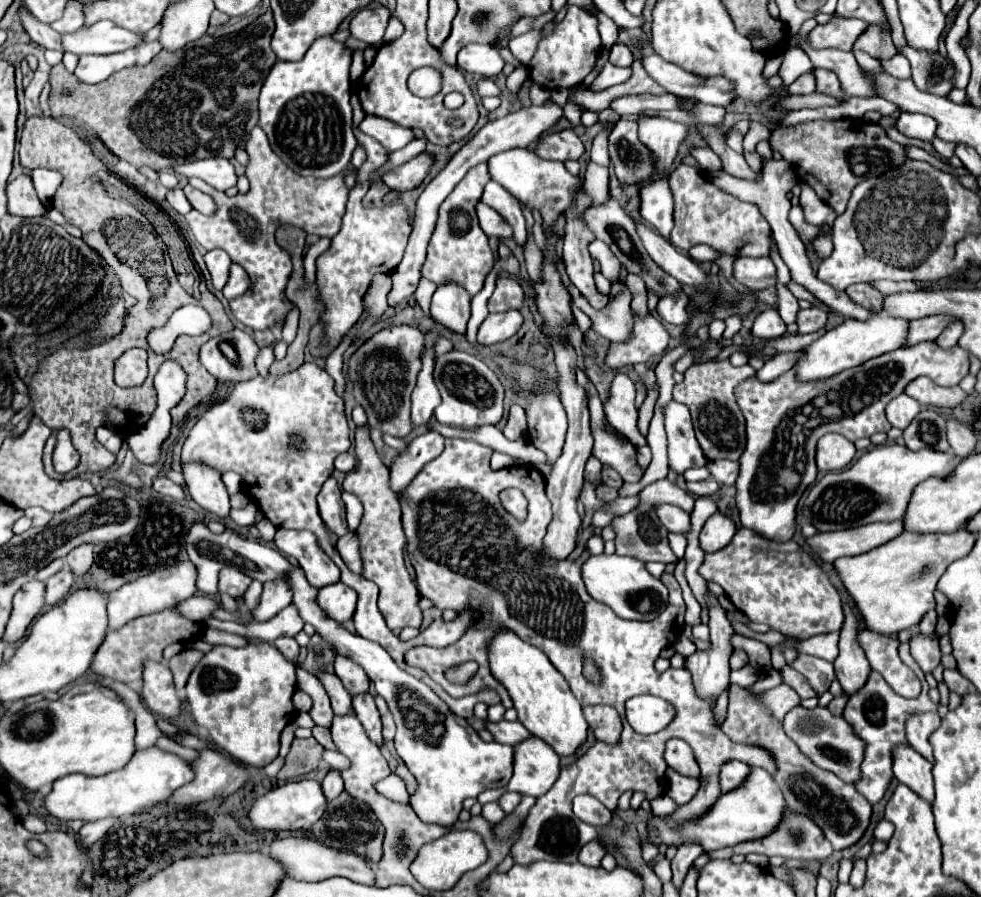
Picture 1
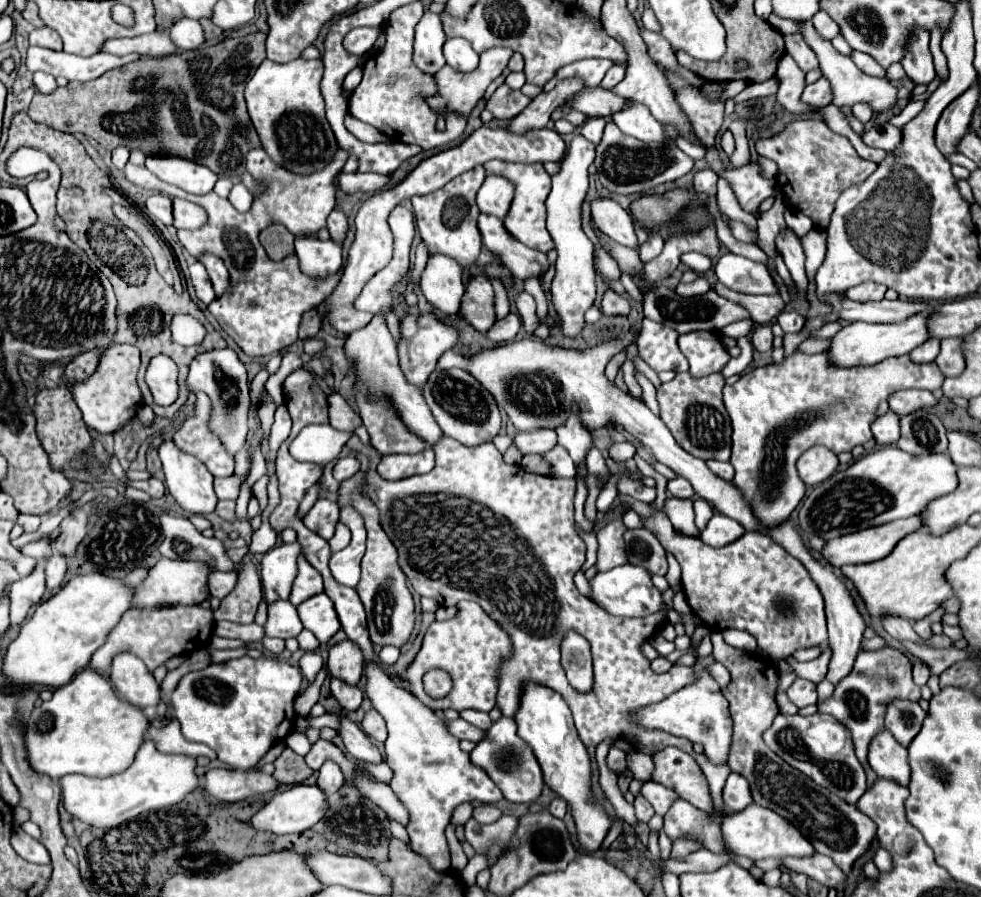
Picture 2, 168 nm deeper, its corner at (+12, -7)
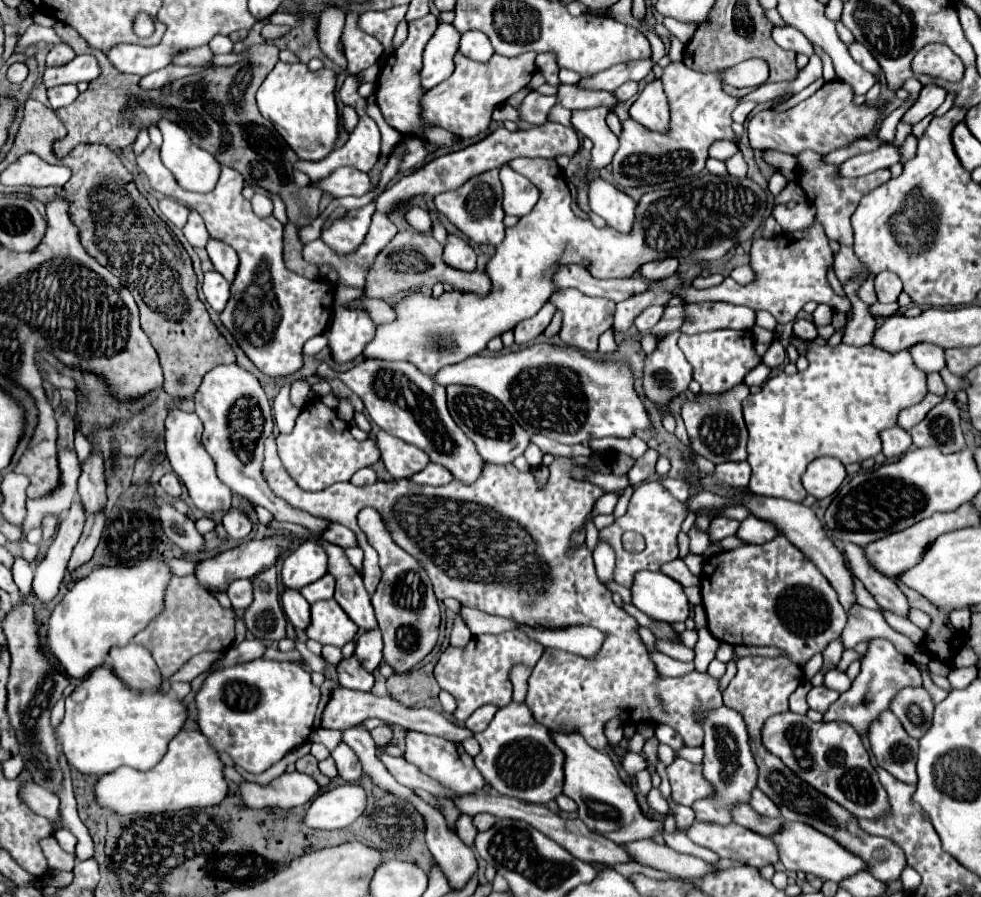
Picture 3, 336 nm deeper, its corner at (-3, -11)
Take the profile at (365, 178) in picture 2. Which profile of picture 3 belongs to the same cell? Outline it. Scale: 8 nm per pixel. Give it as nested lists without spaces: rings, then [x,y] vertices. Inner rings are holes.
[[[340,167],[320,183],[310,183],[310,185],[324,193],[330,193],[332,197],[346,197],[346,195],[362,197],[372,189],[368,175],[354,167]]]

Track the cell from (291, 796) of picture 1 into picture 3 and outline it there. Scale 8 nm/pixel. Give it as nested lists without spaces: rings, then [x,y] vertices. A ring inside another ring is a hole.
[[[346,783],[312,799],[306,825],[312,829],[344,829],[364,813],[366,791],[360,783]]]

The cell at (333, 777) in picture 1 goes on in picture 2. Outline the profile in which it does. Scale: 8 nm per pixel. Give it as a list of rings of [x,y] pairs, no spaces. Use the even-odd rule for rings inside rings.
[[[333,761],[323,763],[323,767],[319,769],[317,785],[321,787],[321,791],[325,791],[325,795],[333,795],[343,785],[343,773],[341,773],[339,765]]]

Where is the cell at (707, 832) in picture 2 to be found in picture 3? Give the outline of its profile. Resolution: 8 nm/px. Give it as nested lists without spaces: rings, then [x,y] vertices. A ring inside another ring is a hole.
[[[694,821],[686,835],[702,847],[712,849],[720,857],[750,865],[750,867],[764,867],[764,865],[776,865],[778,851],[776,843],[772,843],[770,837],[764,837],[760,833],[748,831],[740,825],[710,825]]]

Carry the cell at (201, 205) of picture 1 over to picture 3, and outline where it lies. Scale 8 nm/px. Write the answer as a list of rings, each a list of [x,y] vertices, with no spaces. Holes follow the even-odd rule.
[[[196,211],[190,213],[188,223],[182,227],[182,233],[184,233],[184,237],[188,239],[188,243],[192,247],[206,247],[206,243],[210,239],[210,235],[206,231],[206,225],[204,225],[202,217]]]

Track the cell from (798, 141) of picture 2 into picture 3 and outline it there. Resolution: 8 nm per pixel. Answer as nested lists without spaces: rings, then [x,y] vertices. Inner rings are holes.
[[[804,151],[802,155],[798,155],[798,163],[800,163],[800,185],[806,191],[808,199],[814,203],[816,219],[824,225],[826,235],[840,245],[852,247],[852,225],[850,225],[852,211],[856,211],[856,203],[860,203],[860,199],[868,191],[880,187],[884,181],[890,179],[890,171],[882,169],[882,171],[876,171],[858,179],[840,179],[836,175],[838,167],[822,163],[820,155],[816,155],[814,151]]]

